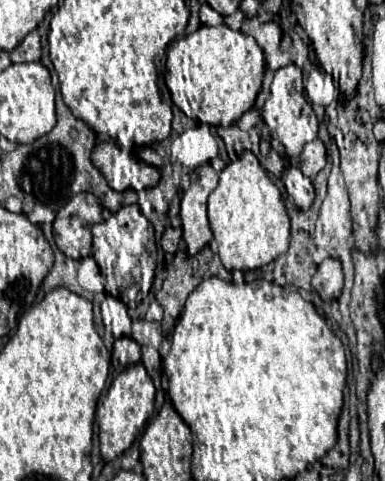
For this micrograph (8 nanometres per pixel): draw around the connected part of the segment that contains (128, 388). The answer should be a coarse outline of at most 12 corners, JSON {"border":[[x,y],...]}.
{"border":[[143,363],[111,383],[97,409],[105,461],[123,455],[153,415]]}

